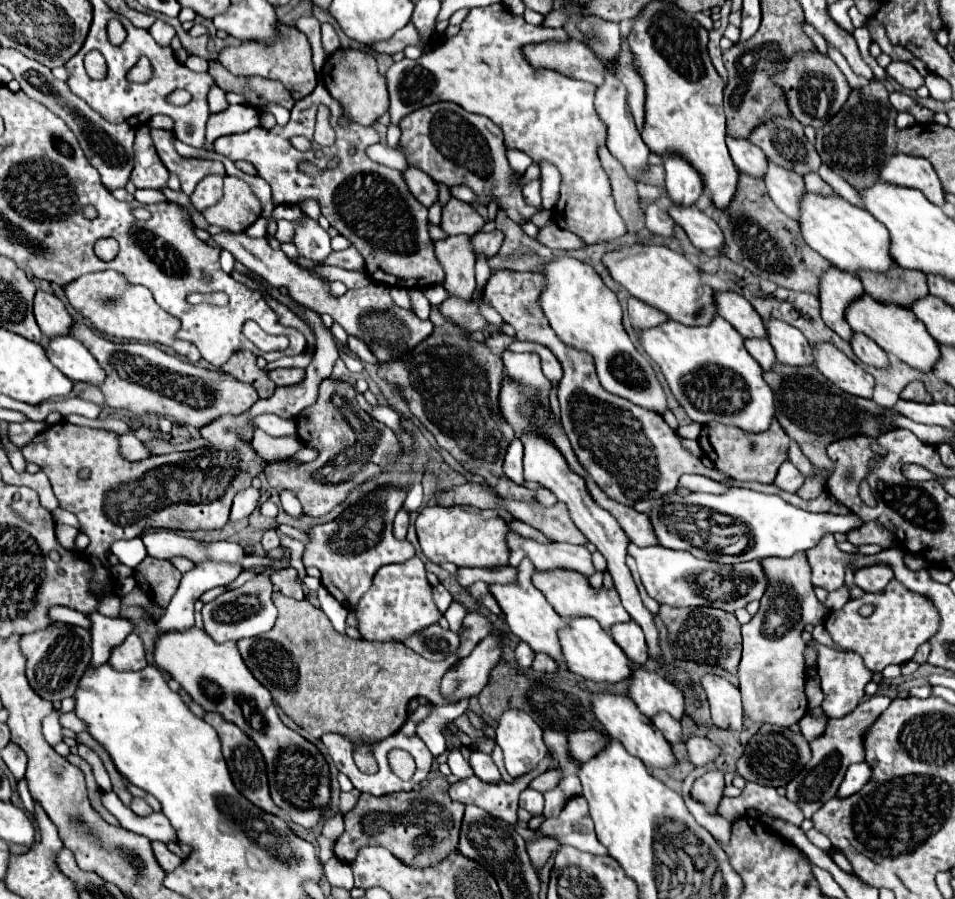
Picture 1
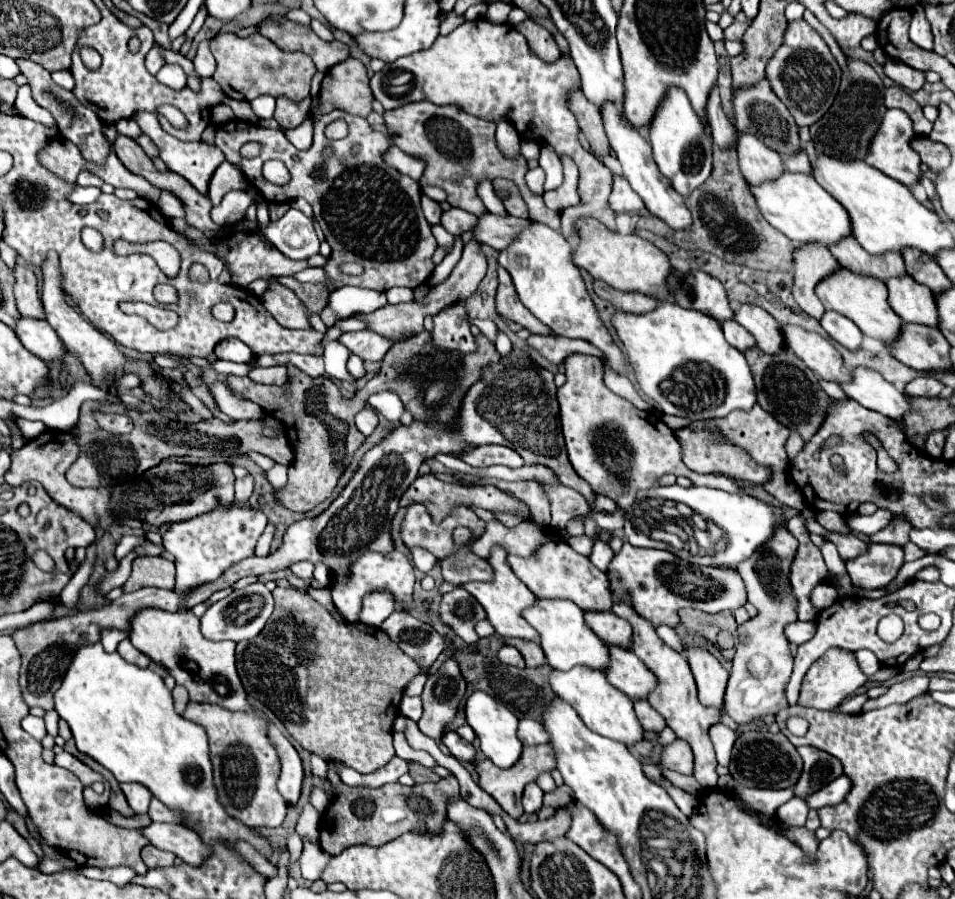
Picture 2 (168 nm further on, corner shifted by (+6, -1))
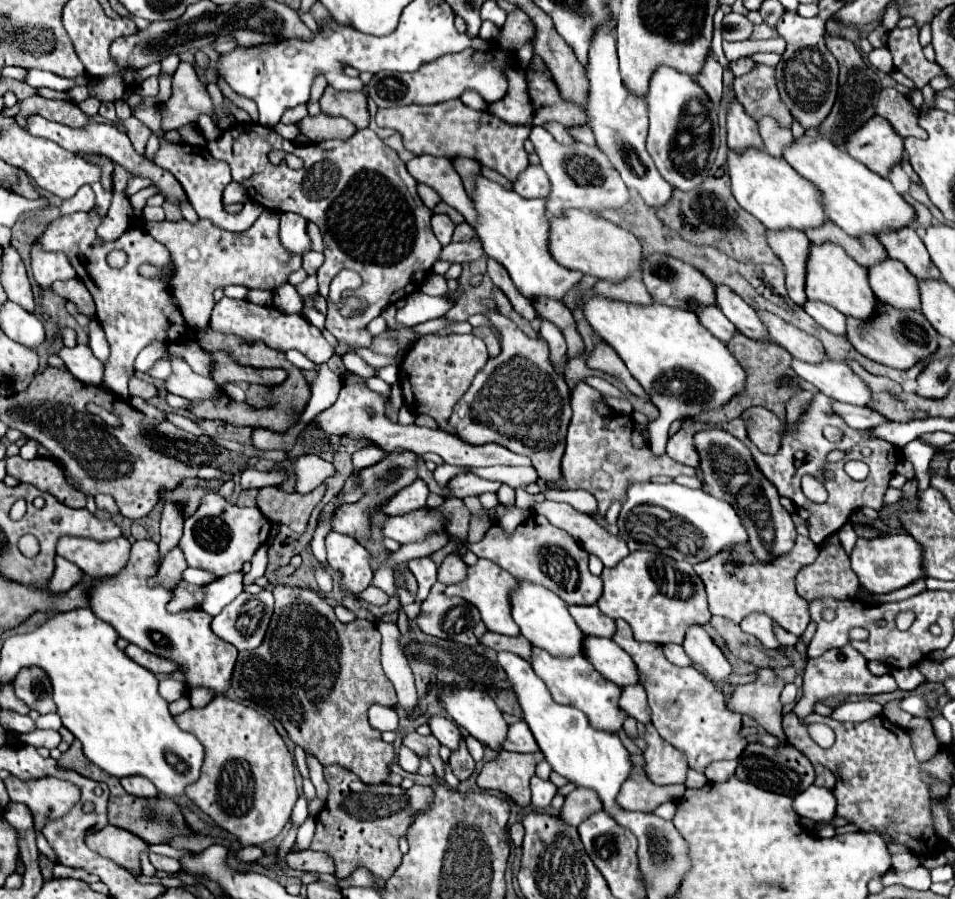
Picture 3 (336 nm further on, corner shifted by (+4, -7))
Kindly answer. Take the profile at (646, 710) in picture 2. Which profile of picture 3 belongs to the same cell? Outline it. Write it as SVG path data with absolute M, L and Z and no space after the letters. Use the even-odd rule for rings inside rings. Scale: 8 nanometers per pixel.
M634 683L634 685L626 685L620 693L620 707L630 715L634 717L636 721L644 723L650 721L650 707L648 707L648 701L646 701L646 691L640 683Z

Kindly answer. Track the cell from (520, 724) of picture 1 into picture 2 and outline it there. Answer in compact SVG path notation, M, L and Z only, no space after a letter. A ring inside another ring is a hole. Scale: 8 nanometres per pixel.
M474 691L466 699L466 719L468 725L474 729L476 737L480 739L482 753L500 769L510 769L522 755L522 743L518 739L518 717L504 707L504 703L492 699L484 691Z

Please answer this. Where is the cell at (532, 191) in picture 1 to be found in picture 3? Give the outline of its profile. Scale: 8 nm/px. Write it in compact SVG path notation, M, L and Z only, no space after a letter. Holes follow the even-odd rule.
M528 165L512 183L512 189L522 197L546 197L550 193L550 181L542 165Z

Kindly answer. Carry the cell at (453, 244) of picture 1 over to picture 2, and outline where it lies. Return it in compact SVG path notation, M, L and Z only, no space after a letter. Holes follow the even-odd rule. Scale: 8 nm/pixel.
M464 299L444 307L434 317L432 339L442 349L452 349L460 353L472 353L476 349L476 341L470 333L470 317L466 313Z

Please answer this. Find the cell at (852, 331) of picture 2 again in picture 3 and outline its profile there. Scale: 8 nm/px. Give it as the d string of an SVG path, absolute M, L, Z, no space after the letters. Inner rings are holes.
M808 299L802 307L804 307L804 311L806 311L816 323L820 323L822 327L826 327L830 333L844 335L846 317L844 317L838 309L826 305L826 303L822 303L822 301L810 301L810 299Z

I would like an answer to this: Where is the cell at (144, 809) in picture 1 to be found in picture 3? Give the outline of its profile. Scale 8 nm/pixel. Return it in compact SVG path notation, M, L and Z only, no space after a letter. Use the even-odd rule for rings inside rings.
M142 775L122 777L120 783L122 783L122 787L124 787L128 793L132 793L132 795L136 795L136 797L156 797L156 795L158 795L156 787L154 787L146 777L142 777Z

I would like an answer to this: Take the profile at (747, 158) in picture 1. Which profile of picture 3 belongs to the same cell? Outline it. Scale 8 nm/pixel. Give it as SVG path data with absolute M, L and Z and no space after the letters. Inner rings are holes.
M712 51L706 55L706 61L696 77L696 81L702 85L702 89L706 89L706 93L710 95L710 99L718 105L722 99L722 73L724 69L720 67L720 63L714 59Z

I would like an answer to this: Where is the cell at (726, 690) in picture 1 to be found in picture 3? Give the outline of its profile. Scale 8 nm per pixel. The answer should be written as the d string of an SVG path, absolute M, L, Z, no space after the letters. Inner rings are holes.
M690 625L686 631L686 639L682 643L686 655L704 667L704 671L708 673L710 681L714 681L716 685L722 685L720 681L726 679L732 671L726 655L722 653L722 649L714 643L714 639L706 633L706 629L702 625Z

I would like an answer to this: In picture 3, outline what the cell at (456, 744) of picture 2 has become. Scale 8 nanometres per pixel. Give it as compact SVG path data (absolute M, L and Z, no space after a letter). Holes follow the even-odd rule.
M430 715L430 717L428 717L428 727L430 727L432 735L434 735L442 745L446 745L450 751L452 751L452 749L458 749L460 731L458 731L458 727L454 725L454 721L450 721L448 717L442 717L442 715Z

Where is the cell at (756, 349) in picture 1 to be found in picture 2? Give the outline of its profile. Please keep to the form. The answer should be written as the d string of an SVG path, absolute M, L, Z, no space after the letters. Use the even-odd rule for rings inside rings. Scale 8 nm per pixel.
M724 321L722 323L722 329L724 329L724 335L726 335L726 341L736 347L738 351L748 351L752 347L756 347L756 339L752 333L748 333L742 325L738 325L736 321Z

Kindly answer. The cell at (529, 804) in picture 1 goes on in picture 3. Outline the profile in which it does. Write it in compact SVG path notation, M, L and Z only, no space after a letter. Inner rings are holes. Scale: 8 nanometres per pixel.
M532 777L532 805L536 807L536 809L546 809L546 807L550 807L550 801L552 801L552 797L556 795L556 791L558 791L558 787L552 783L552 781L548 781L548 779L540 779L540 777Z

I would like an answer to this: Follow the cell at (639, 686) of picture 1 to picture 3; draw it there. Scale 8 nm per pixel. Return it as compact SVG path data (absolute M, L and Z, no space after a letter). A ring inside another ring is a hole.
M586 635L582 641L584 657L592 663L592 667L602 673L608 681L616 685L632 685L638 681L638 667L634 665L632 657L624 653L612 639L598 639Z

